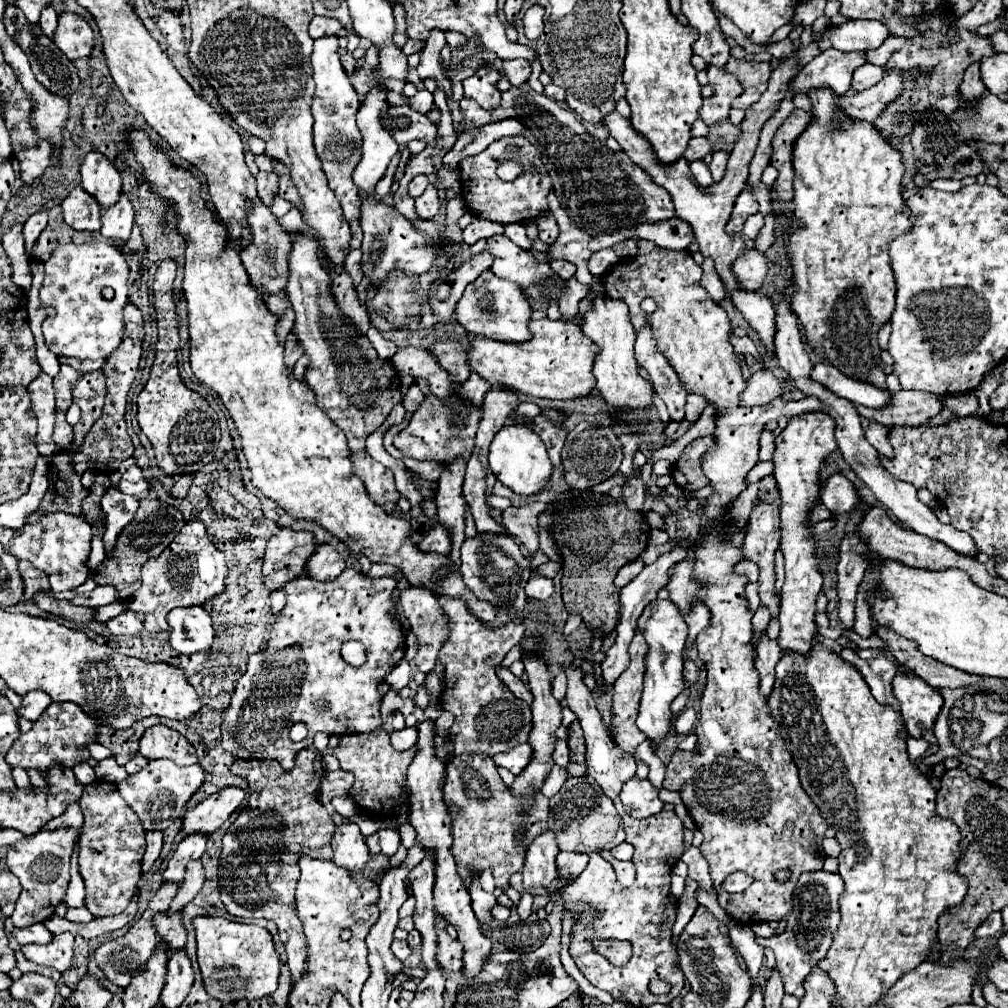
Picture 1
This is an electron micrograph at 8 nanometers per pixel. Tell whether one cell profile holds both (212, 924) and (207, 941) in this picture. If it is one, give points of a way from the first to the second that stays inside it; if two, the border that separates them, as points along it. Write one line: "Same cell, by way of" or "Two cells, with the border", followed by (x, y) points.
Same cell, by way of (210, 933)

